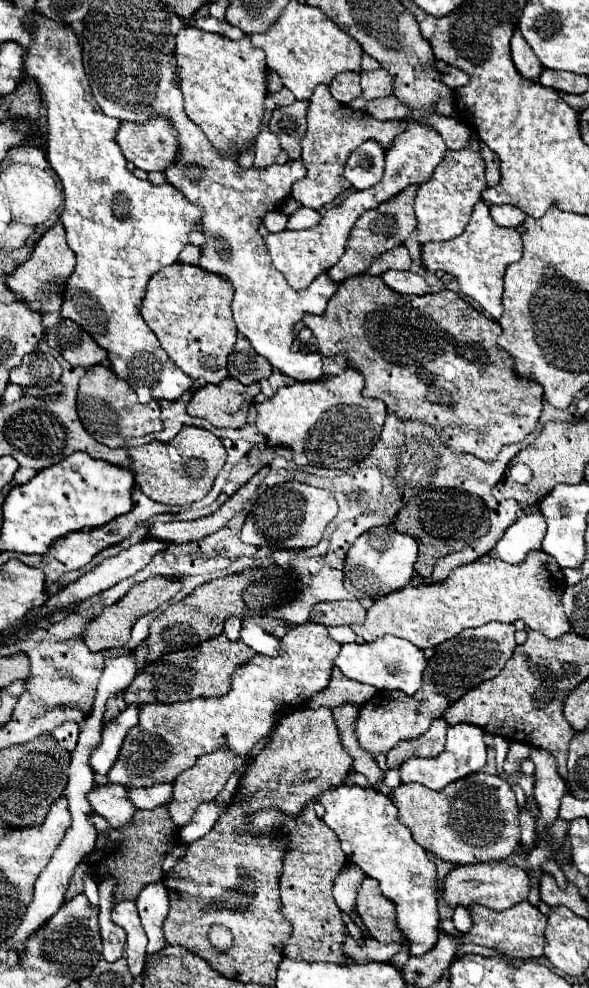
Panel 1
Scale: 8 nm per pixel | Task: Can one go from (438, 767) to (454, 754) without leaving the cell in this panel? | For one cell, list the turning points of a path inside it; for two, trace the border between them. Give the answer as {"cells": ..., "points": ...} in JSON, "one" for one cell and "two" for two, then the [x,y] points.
{"cells":"one","points":[[446,761]]}

